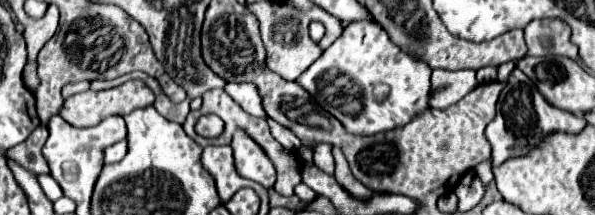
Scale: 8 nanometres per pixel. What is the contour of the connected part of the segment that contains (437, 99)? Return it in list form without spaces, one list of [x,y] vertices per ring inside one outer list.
[[[434,69],[430,105],[434,109],[448,109],[450,105],[458,103],[464,95],[468,95],[476,85],[478,85],[476,71],[472,69],[460,69],[460,71]]]

